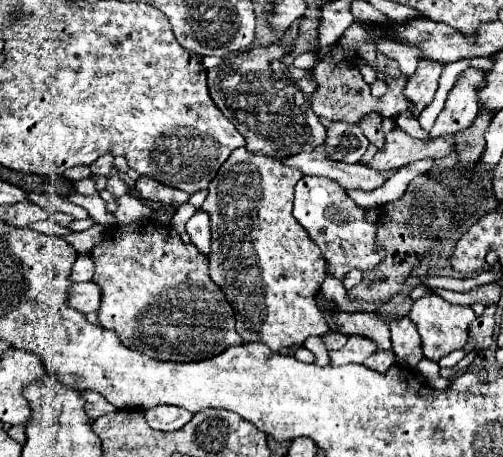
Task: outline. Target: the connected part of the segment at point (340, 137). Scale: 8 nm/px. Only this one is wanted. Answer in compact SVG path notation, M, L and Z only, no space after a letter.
M343 121L329 123L327 141L325 141L325 153L333 161L359 163L363 153L367 151L367 147L369 147L369 141L361 133L359 125L345 125Z

